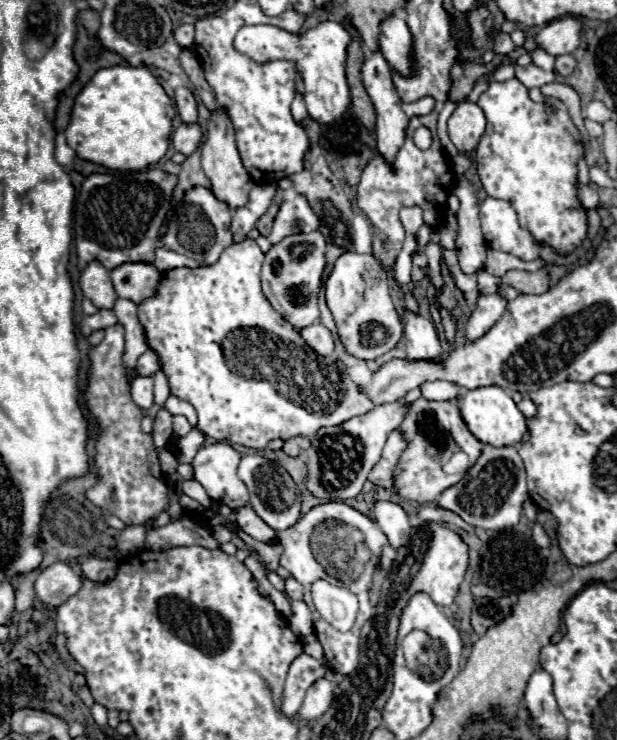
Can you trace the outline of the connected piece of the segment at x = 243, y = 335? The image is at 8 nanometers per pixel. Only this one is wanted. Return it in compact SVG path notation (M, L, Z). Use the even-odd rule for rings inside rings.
M246 237L244 241L240 243L234 243L230 247L226 247L220 255L220 259L210 265L210 267L200 267L200 269L172 269L170 273L164 273L162 275L162 281L156 289L156 293L146 299L142 305L138 305L138 317L140 317L140 323L146 331L146 341L148 341L148 347L154 349L160 357L160 363L162 363L162 371L168 375L168 381L170 381L170 391L192 403L194 409L198 411L198 429L216 439L216 441L232 441L232 443L238 443L238 445L244 445L244 447L250 447L250 449L264 449L272 439L292 439L296 435L304 435L304 437L310 437L314 435L320 427L330 427L330 425L340 425L344 421L348 421L350 417L356 417L356 415L362 415L366 411L370 411L374 407L374 403L368 399L368 395L364 395L362 387L358 387L342 369L344 365L340 363L330 363L328 357L322 357L322 355L316 355L316 351L312 351L312 347L308 347L302 339L302 335L280 315L272 309L272 305L268 303L266 295L262 293L260 289L260 265L264 261L264 253L260 251L260 247L256 245L254 239ZM226 361L238 361L238 373L232 371L228 367Z

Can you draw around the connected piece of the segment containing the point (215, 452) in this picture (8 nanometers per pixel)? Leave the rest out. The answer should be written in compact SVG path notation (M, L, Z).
M212 443L194 457L194 479L206 489L212 501L224 503L230 509L248 505L248 489L238 479L236 469L240 453L228 443Z

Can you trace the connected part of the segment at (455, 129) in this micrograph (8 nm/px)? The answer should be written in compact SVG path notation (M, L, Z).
M464 99L456 103L454 113L448 119L448 135L460 153L474 151L486 127L486 117L482 109Z

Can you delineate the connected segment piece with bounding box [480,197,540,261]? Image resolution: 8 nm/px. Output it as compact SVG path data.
M486 197L480 205L480 221L484 239L492 249L512 253L522 261L538 259L538 243L518 225L516 211L508 201Z

